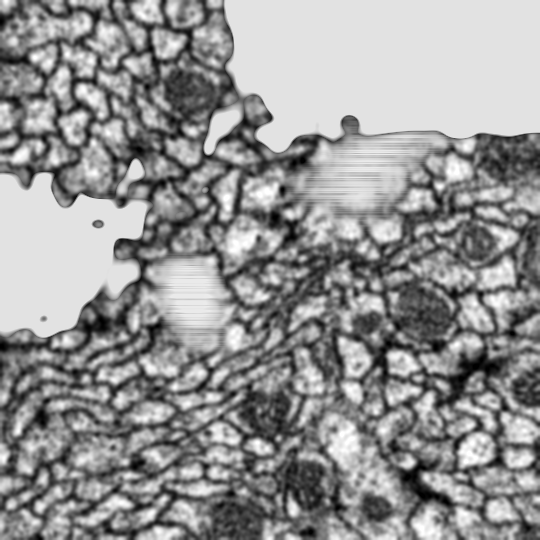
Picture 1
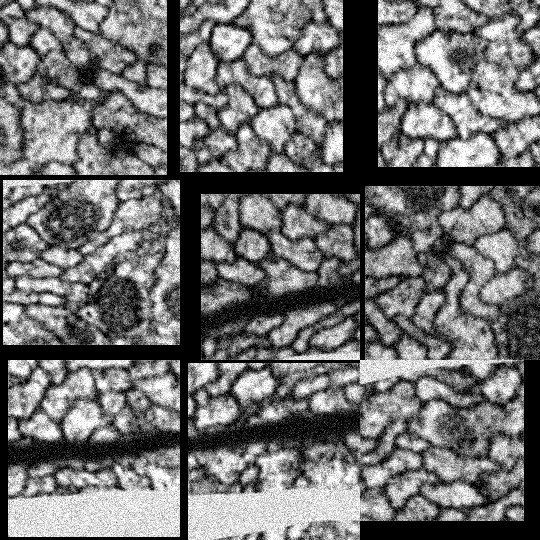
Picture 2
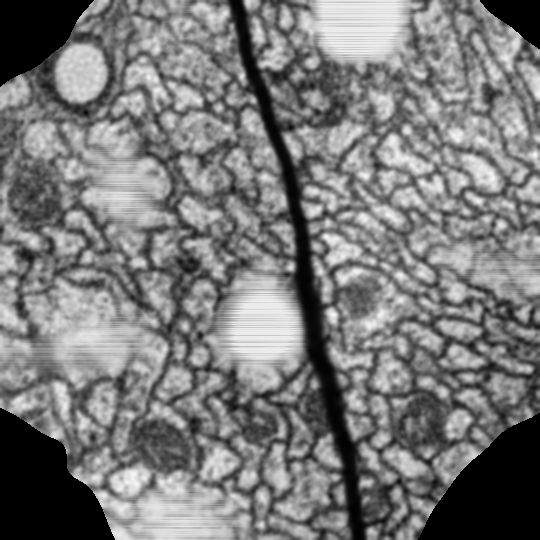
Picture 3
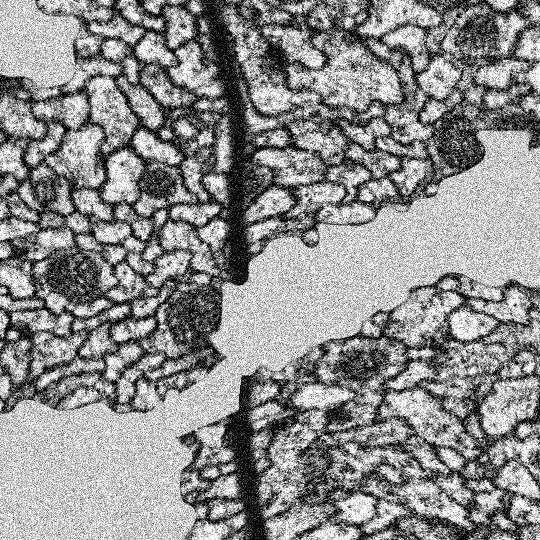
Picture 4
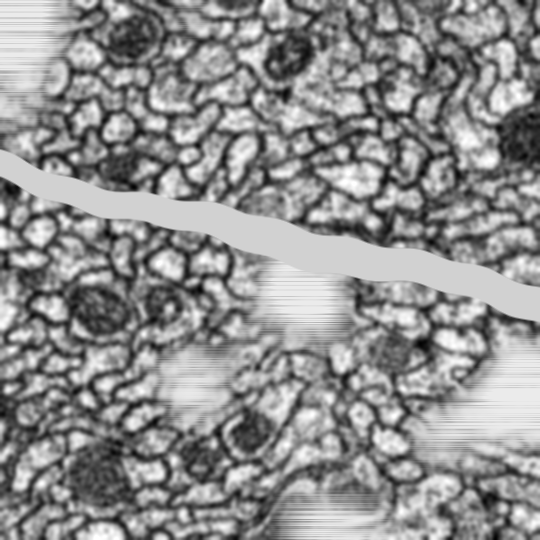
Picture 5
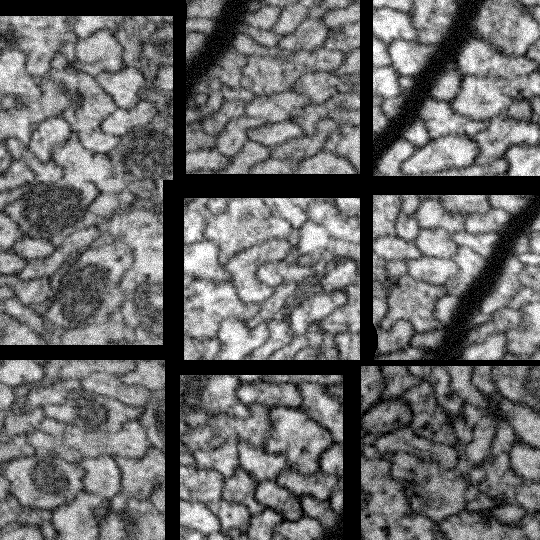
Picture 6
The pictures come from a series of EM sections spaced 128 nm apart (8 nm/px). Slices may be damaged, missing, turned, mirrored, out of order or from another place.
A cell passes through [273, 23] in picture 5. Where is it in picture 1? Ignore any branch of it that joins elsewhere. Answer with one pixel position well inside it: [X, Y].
[210, 45]

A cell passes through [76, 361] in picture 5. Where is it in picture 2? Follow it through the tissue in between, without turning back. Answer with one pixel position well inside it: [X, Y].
[261, 324]

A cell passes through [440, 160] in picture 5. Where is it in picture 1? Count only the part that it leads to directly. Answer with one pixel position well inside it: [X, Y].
[418, 199]

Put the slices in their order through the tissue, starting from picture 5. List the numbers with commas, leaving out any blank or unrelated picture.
5, 2, 6, 1, 4, 3

